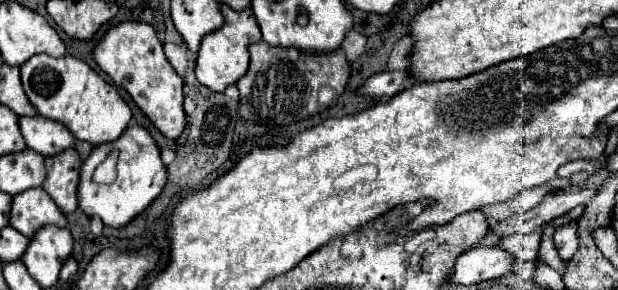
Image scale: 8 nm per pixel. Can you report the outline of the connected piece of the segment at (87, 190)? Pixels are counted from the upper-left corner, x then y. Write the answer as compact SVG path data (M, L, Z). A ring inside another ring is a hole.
M133 124L129 126L121 138L113 144L101 144L95 146L89 154L89 158L81 166L81 176L79 176L79 188L77 188L77 198L79 198L79 208L87 216L99 216L103 224L111 228L121 228L127 222L131 222L137 214L141 214L163 190L167 182L167 172L159 156L159 148L151 134L139 126ZM117 148L119 150L119 160L117 160L117 178L111 184L95 184L91 180L93 170L107 158L107 154Z

